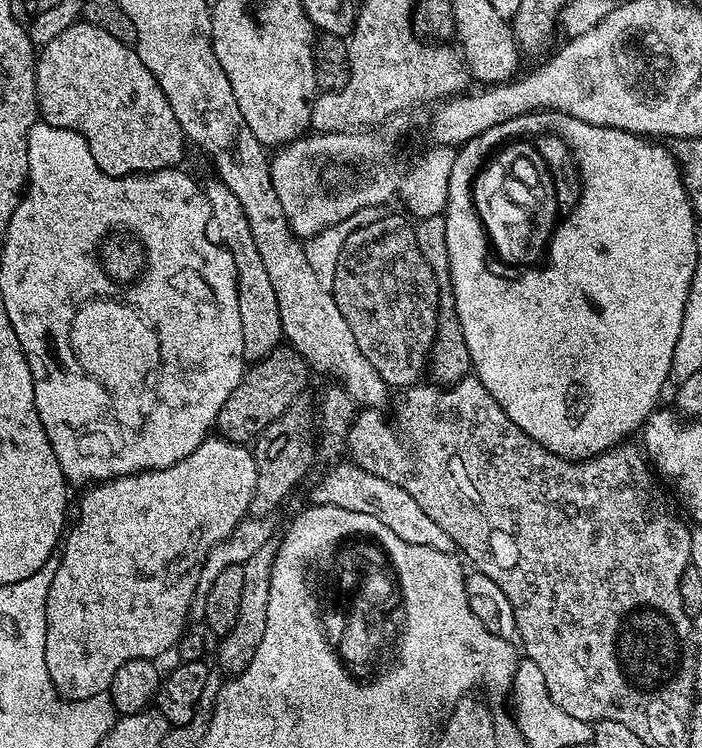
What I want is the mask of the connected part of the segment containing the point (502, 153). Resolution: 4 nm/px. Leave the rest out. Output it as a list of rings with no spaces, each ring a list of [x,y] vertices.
[[[508,142],[495,154],[489,156],[472,182],[472,201],[484,227],[484,232],[488,235],[491,251],[495,255],[496,252],[500,255],[502,263],[532,266],[537,263],[535,260],[540,255],[541,257],[545,255],[544,247],[547,246],[551,236],[553,239],[554,229],[558,224],[558,207],[551,170],[547,168],[535,143]]]

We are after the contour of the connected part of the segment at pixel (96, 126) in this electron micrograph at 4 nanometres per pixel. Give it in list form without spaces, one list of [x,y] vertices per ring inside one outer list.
[[[83,22],[71,24],[69,28],[62,30],[62,34],[58,34],[58,38],[54,38],[54,42],[43,45],[39,49],[36,61],[36,106],[39,119],[43,123],[82,134],[82,138],[86,138],[86,146],[90,146],[90,154],[94,154],[94,162],[98,162],[98,170],[102,170],[108,176],[138,176],[183,165],[186,137],[180,128],[178,118],[174,118],[174,110],[170,110],[170,102],[166,98],[162,86],[158,86],[154,74],[150,74],[150,70],[146,70],[135,47],[122,43],[118,38],[114,38],[114,34],[106,34],[106,30],[98,30],[98,26]]]

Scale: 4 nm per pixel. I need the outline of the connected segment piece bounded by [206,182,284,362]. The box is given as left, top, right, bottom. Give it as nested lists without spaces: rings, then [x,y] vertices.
[[[224,184],[207,185],[210,218],[206,222],[206,234],[210,242],[219,244],[234,258],[236,289],[238,290],[238,314],[242,314],[242,338],[245,361],[255,362],[266,358],[284,340],[282,318],[278,314],[278,298],[274,298],[274,286],[270,286],[270,274],[262,266],[262,254],[254,246],[254,234],[250,234],[250,222],[242,210],[242,202]]]

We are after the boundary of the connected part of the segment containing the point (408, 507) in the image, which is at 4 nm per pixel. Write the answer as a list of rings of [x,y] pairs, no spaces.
[[[336,462],[332,468],[312,488],[312,504],[325,504],[326,506],[338,506],[342,510],[350,510],[354,514],[370,514],[370,518],[378,518],[386,530],[398,534],[402,542],[410,542],[419,548],[433,548],[442,550],[445,554],[453,551],[454,545],[450,534],[442,530],[422,511],[422,506],[402,490],[402,486],[394,486],[394,482],[386,482],[386,478],[378,478],[370,474],[370,470],[362,470],[351,462],[340,464]]]

